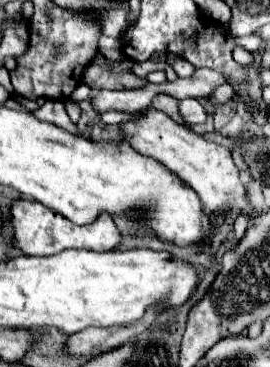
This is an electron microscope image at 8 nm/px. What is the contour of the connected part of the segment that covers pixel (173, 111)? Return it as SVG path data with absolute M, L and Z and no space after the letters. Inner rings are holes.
M157 95L157 97L153 99L153 109L165 109L165 113L167 113L171 119L175 119L177 123L179 123L179 121L183 123L177 105L179 105L179 101L177 101L175 97L169 97L169 95Z

